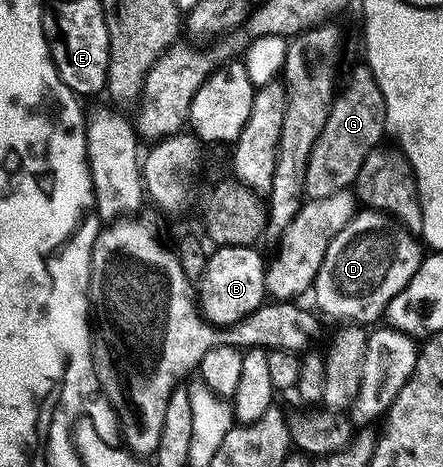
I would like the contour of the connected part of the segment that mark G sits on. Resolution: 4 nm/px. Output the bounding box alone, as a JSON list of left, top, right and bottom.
[302,64,386,199]

